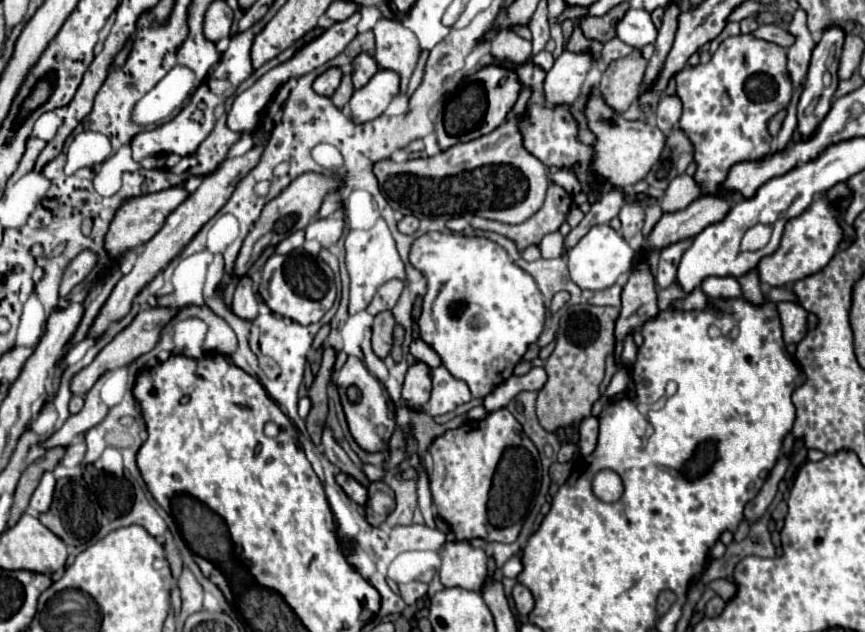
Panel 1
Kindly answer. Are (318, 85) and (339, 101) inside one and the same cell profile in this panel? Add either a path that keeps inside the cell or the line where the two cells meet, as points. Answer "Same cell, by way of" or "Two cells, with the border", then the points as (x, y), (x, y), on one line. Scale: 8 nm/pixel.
Two cells, with the border (331, 97), (333, 95), (333, 92), (335, 92), (335, 90), (339, 87), (339, 84), (341, 83), (341, 78), (343, 77), (343, 70)

